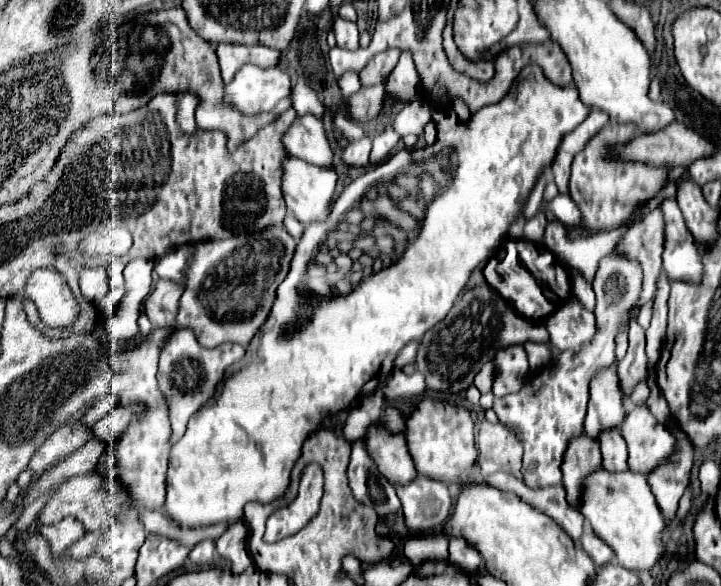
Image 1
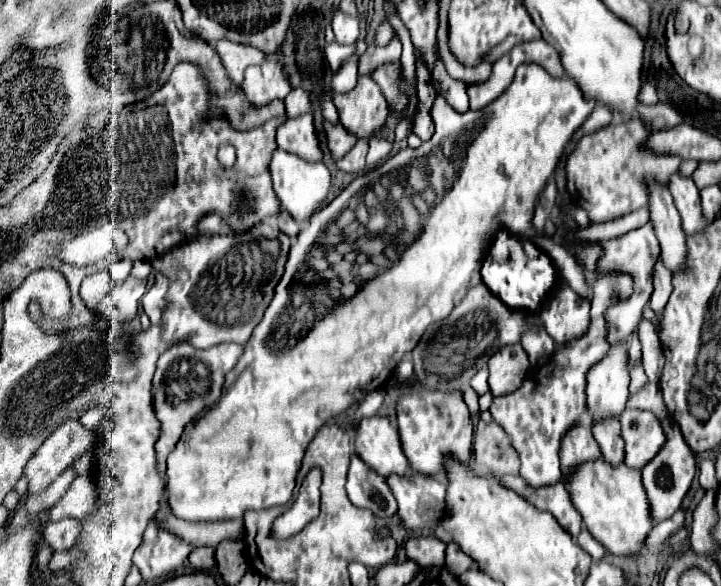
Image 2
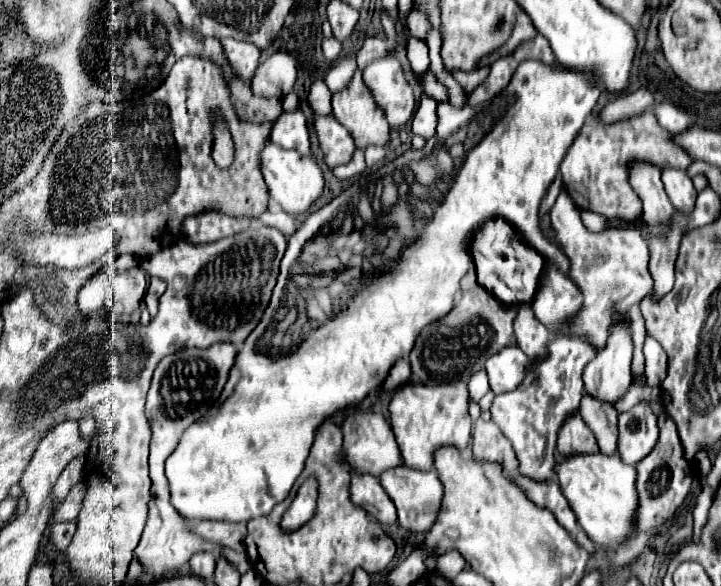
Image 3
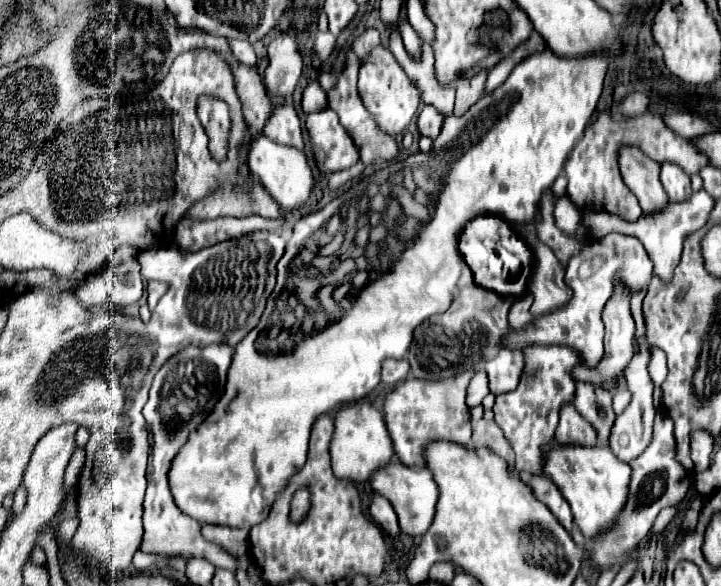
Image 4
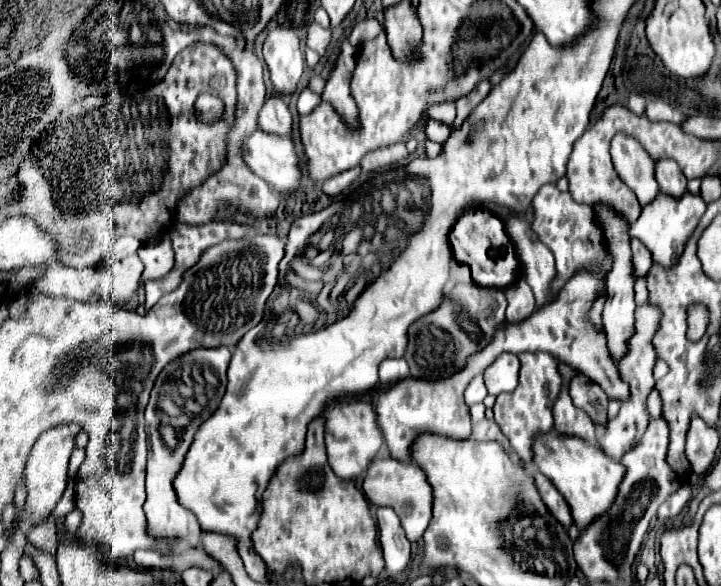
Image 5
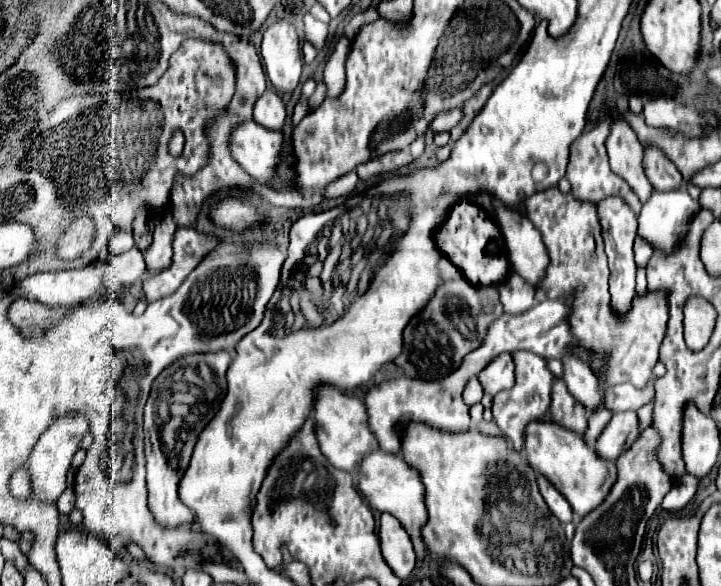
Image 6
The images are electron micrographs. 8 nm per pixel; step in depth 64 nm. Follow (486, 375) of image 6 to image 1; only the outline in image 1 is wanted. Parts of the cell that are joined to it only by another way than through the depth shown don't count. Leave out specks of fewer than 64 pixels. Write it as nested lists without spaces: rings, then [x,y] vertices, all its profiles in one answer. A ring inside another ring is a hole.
[[[520,344],[502,348],[496,352],[494,362],[498,370],[494,386],[492,386],[494,396],[500,398],[506,394],[518,392],[522,384],[526,382],[526,374],[528,374],[528,356],[524,348]]]

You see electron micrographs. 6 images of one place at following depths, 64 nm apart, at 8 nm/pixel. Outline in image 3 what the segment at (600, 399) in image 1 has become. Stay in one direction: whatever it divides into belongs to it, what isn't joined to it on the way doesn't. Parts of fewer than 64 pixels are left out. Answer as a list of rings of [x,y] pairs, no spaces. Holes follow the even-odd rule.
[[[614,324],[606,348],[584,370],[582,378],[584,378],[586,392],[590,396],[594,396],[596,400],[602,400],[602,402],[608,402],[608,404],[616,404],[632,384],[630,362],[632,362],[632,338],[630,338],[628,324]]]

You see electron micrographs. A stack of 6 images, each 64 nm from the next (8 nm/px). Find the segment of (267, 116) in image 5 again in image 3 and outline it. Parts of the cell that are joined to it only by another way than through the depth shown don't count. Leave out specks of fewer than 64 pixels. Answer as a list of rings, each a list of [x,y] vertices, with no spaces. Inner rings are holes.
[[[300,110],[282,112],[282,116],[274,122],[270,140],[280,148],[298,150],[302,152],[302,156],[312,156],[306,116]]]

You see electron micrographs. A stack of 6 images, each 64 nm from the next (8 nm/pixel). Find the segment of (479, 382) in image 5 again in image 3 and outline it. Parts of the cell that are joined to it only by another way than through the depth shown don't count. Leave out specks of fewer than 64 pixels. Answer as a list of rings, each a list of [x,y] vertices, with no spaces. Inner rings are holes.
[[[480,370],[480,372],[476,372],[472,378],[470,378],[470,382],[468,382],[468,392],[470,392],[470,398],[474,400],[474,402],[478,402],[486,392],[490,390],[490,386],[488,386],[488,376],[486,376],[486,370]]]

